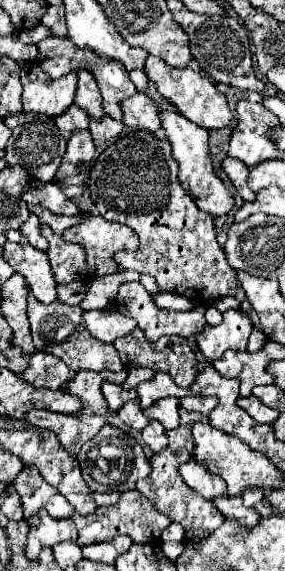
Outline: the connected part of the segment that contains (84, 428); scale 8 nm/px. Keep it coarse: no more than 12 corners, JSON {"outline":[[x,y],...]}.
{"outline":[[79,371],[65,387],[81,399],[79,415],[31,409],[69,455],[109,419],[101,383],[123,383],[127,371]]}

